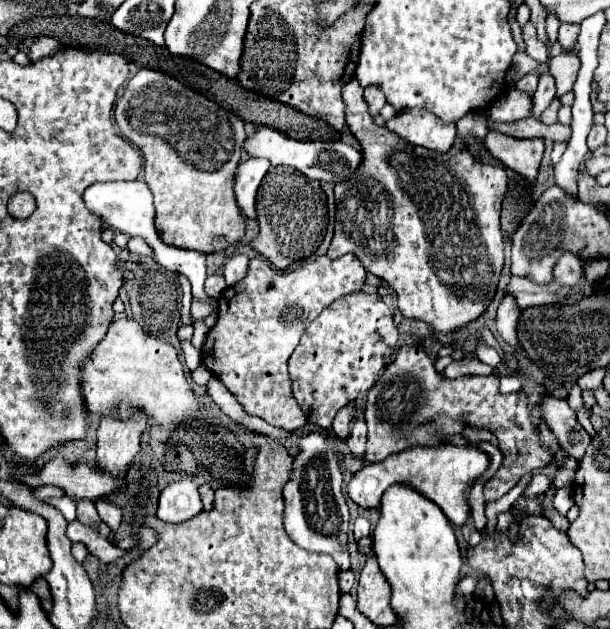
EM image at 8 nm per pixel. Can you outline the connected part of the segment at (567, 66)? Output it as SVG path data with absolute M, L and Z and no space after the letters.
M574 52L556 54L548 58L548 66L552 76L556 78L556 98L560 98L562 94L572 90L580 68L580 58L574 56Z

